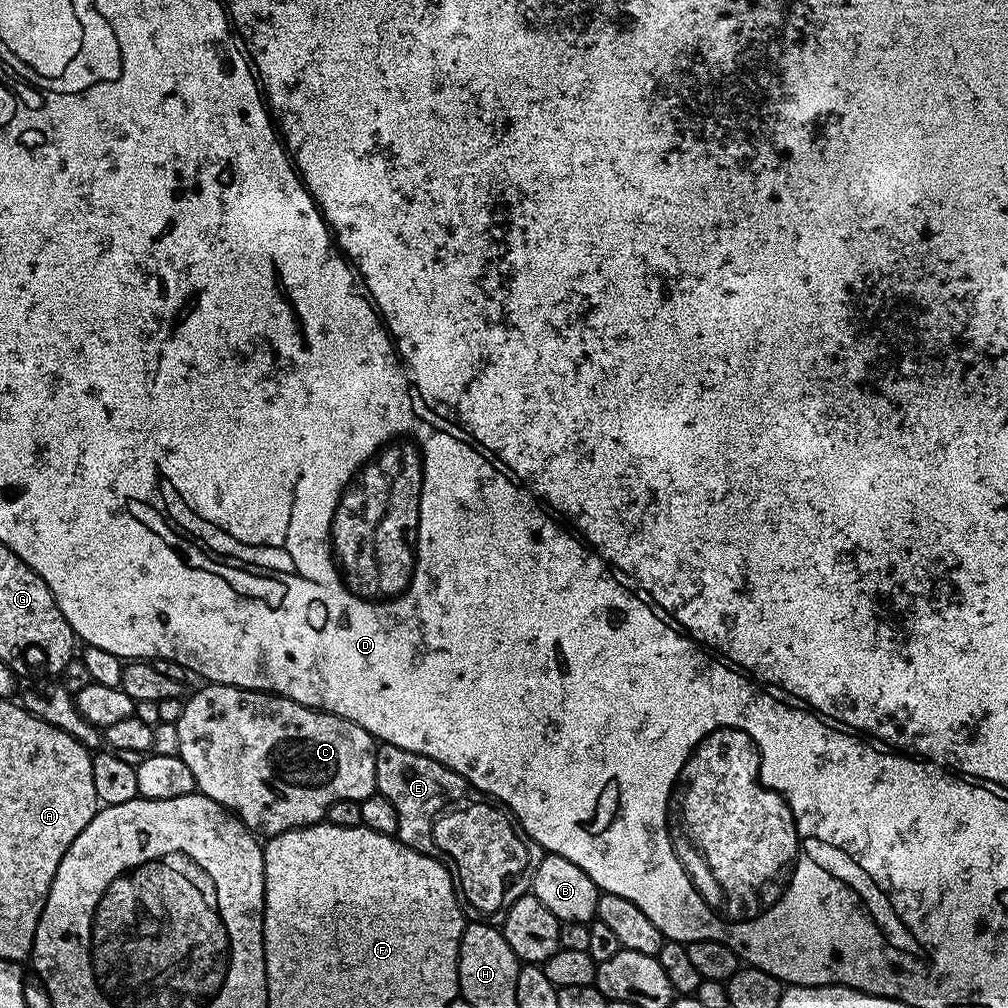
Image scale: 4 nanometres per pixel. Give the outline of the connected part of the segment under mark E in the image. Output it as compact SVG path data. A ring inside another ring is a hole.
M381 743L377 747L374 774L376 775L376 792L390 798L394 810L398 810L398 830L396 831L398 839L406 846L436 860L436 848L430 842L428 828L438 828L440 846L446 848L446 852L450 852L460 866L460 874L458 878L452 880L452 885L456 887L456 897L465 917L474 914L474 922L477 924L503 925L504 913L508 911L508 908L514 906L518 898L529 895L534 870L538 870L536 860L534 864L528 866L528 858L532 858L532 850L524 850L518 844L520 836L514 834L514 828L508 828L508 824L500 816L504 805L479 792L466 778L462 778L454 770L434 762L434 758L426 758L410 750L402 750L393 744Z

